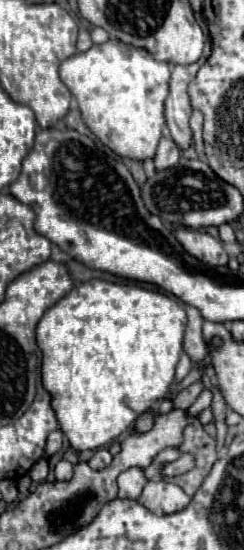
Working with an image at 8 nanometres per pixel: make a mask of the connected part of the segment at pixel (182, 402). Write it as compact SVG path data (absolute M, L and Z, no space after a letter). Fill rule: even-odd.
M198 381L198 383L194 383L194 385L186 387L186 389L182 389L182 391L174 397L174 407L178 407L178 409L188 409L188 407L198 399L198 395L202 393L202 389L204 389L202 381Z

